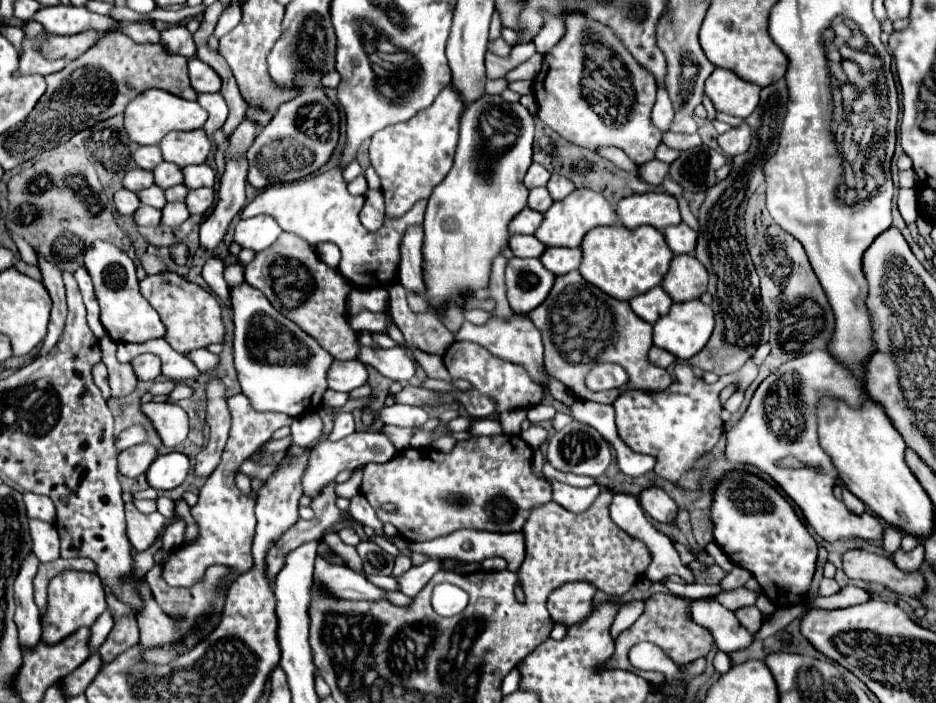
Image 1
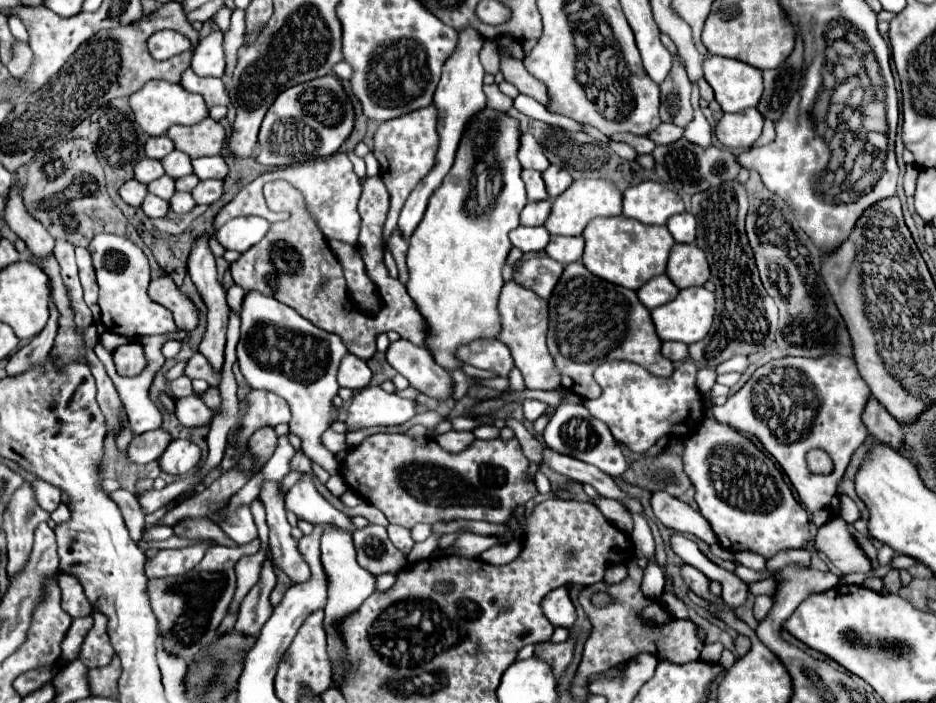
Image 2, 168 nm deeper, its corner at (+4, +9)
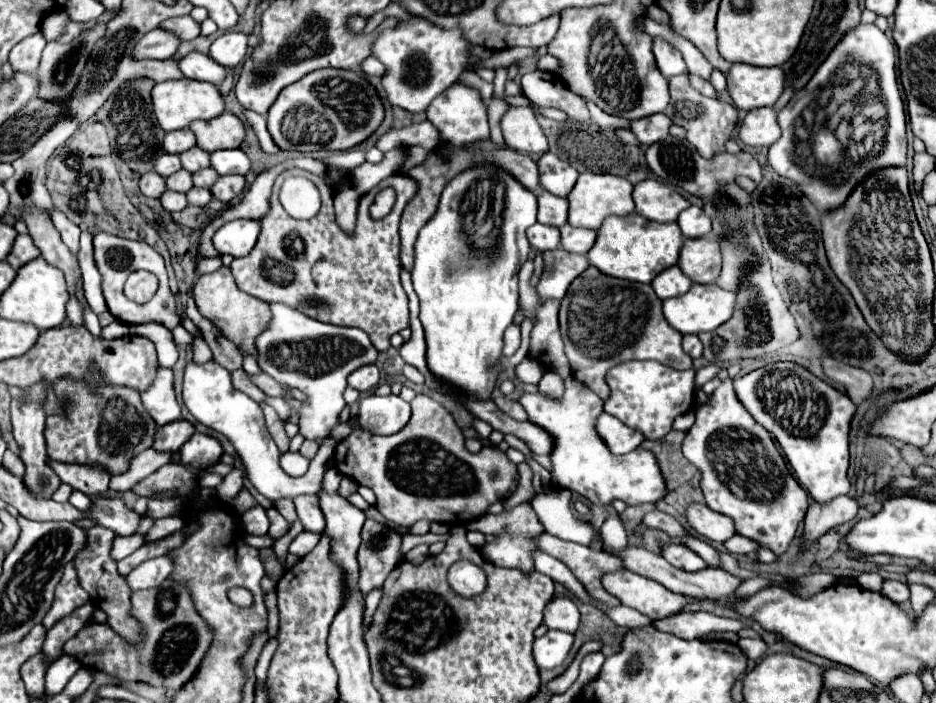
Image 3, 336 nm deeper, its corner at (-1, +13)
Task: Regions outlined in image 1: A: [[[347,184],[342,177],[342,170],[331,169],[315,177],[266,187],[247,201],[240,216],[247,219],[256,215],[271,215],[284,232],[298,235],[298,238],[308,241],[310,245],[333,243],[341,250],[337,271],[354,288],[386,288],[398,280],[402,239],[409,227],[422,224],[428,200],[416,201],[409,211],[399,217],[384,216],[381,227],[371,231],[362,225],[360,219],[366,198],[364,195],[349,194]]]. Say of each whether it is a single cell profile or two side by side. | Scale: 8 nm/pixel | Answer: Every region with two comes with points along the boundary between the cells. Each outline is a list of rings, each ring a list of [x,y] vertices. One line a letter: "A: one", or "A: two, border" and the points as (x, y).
A: one

